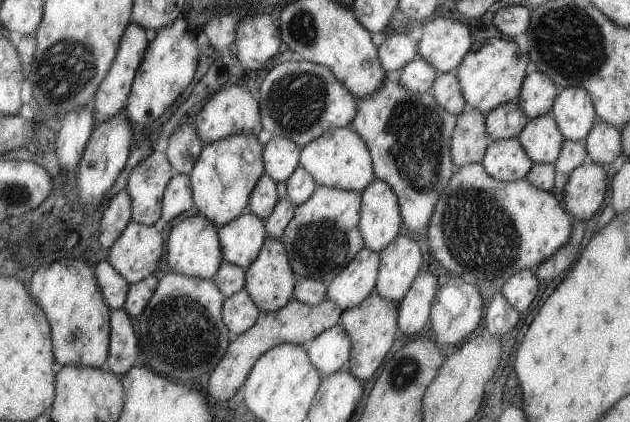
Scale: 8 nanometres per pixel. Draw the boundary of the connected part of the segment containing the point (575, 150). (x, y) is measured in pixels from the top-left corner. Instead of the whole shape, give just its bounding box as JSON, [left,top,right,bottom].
[554,139,588,193]

